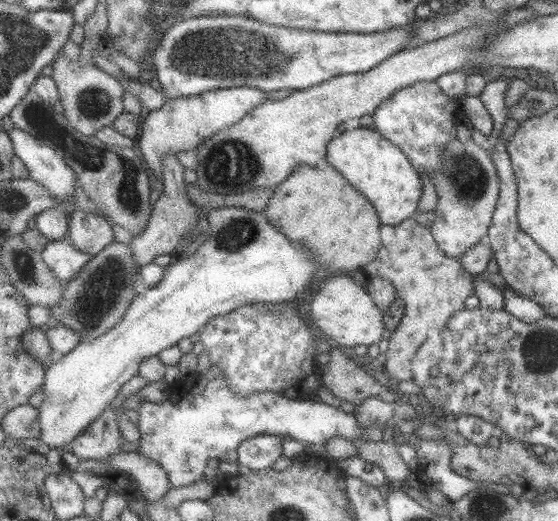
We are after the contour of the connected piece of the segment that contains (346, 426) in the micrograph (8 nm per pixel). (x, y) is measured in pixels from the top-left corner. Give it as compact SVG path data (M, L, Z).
M211 365L209 370L199 374L196 378L179 378L168 388L169 396L164 402L152 403L144 401L139 404L137 412L139 418L136 422L141 438L138 441L137 452L159 462L171 479L171 488L189 486L193 482L203 479L205 468L211 466L215 461L226 461L235 463L239 461L239 447L248 438L259 434L269 433L270 435L305 440L309 444L328 442L335 436L357 440L362 438L360 420L353 413L345 412L337 403L327 404L319 400L295 400L277 395L273 392L255 392L251 396L237 396L237 392L229 386L229 380L225 378L225 372L219 366Z

